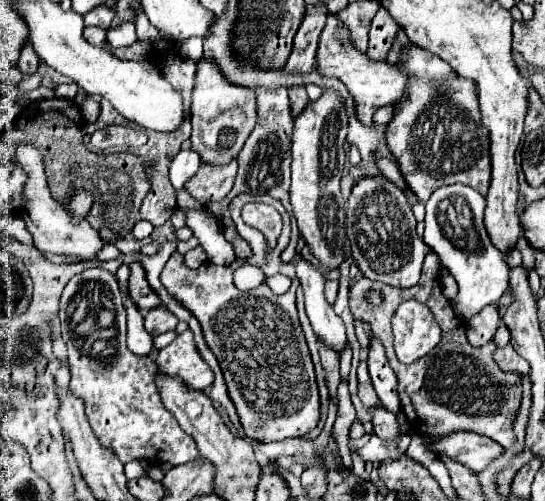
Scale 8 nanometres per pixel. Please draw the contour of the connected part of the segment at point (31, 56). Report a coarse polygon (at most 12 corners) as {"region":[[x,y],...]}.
{"region":[[26,41],[20,59],[20,71],[30,75],[38,69],[36,51],[32,43]]}

